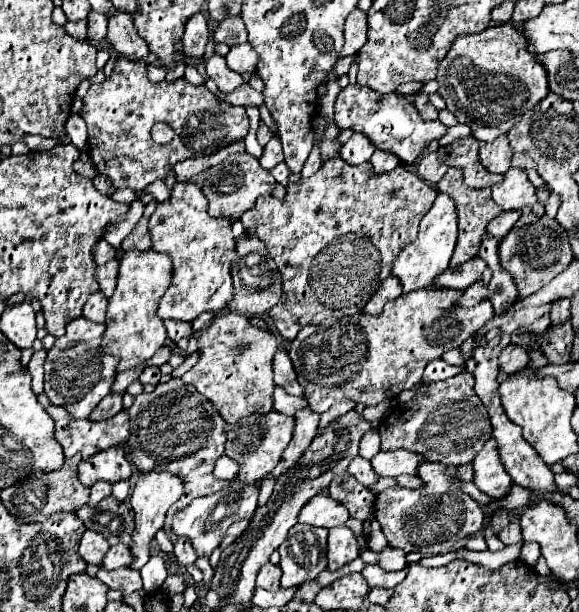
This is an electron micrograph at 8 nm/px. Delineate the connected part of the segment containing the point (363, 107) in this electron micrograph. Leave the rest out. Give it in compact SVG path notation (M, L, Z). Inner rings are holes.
M350 84L340 90L334 106L334 122L342 130L352 128L354 132L362 132L376 148L394 152L402 164L412 164L432 140L448 132L448 128L440 120L424 122L418 110L414 110L414 104L406 96L378 94L358 84Z

